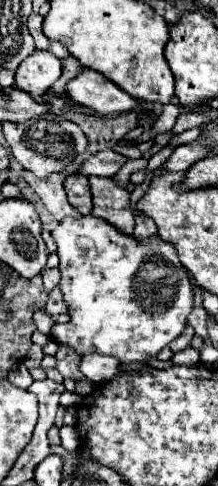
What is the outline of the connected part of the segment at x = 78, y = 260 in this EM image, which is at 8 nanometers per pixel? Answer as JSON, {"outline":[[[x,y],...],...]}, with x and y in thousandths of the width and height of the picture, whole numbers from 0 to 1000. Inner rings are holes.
{"outline":[[[390,442],[390,447],[298,447],[243,475],[271,525],[280,558],[280,603],[317,628],[326,660],[298,669],[252,669],[234,693],[289,710],[335,714],[362,730],[454,722],[509,730],[555,747],[674,747],[683,735],[775,710],[858,669],[858,652],[885,632],[885,599],[858,570],[858,553],[803,525],[803,512],[739,496],[729,488],[683,488],[665,500],[638,500],[619,488],[546,479],[491,455]]]}

